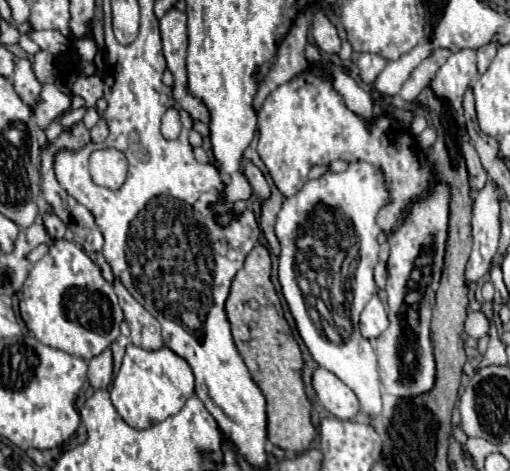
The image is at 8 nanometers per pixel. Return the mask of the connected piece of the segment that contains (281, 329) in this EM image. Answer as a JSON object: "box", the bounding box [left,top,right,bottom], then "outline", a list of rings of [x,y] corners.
{"box":[226,244,316,452],"outline":[[[258,244],[246,258],[242,270],[232,280],[232,290],[226,300],[226,316],[232,328],[236,348],[248,366],[252,380],[266,396],[266,434],[268,440],[290,452],[304,452],[316,438],[316,428],[310,422],[310,402],[302,382],[302,352],[284,318],[282,304],[270,280],[270,252]]]}

